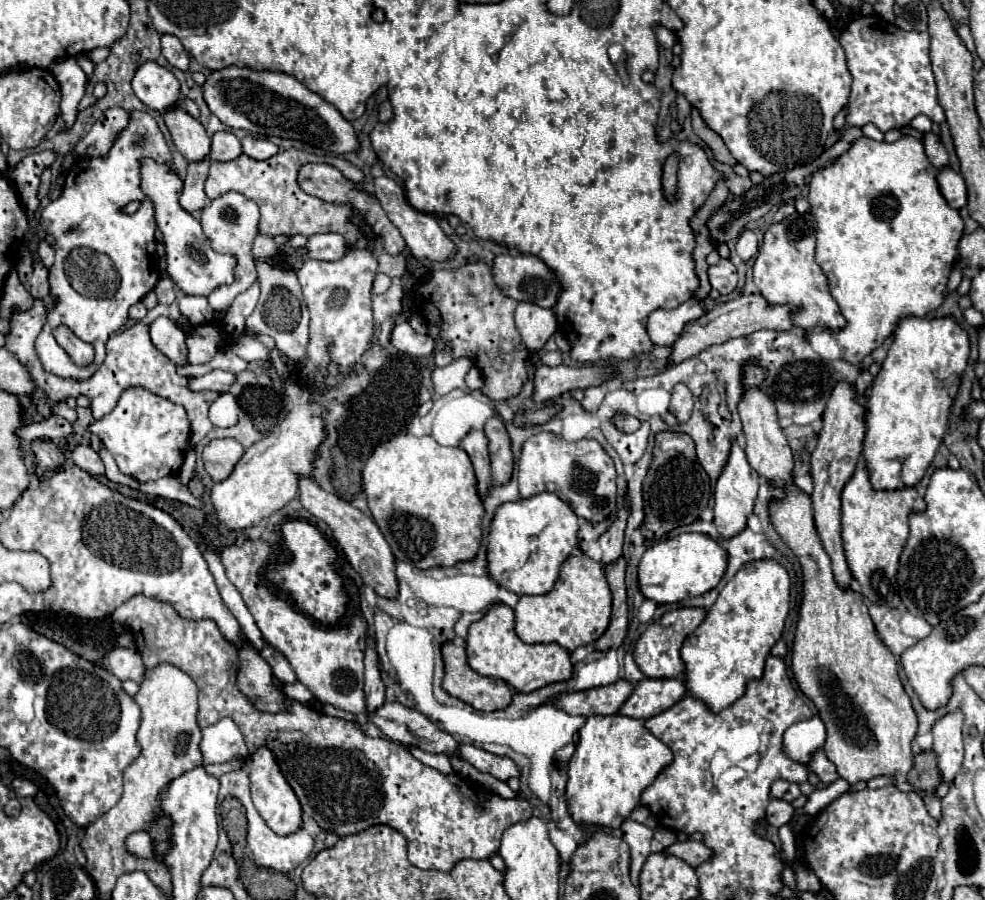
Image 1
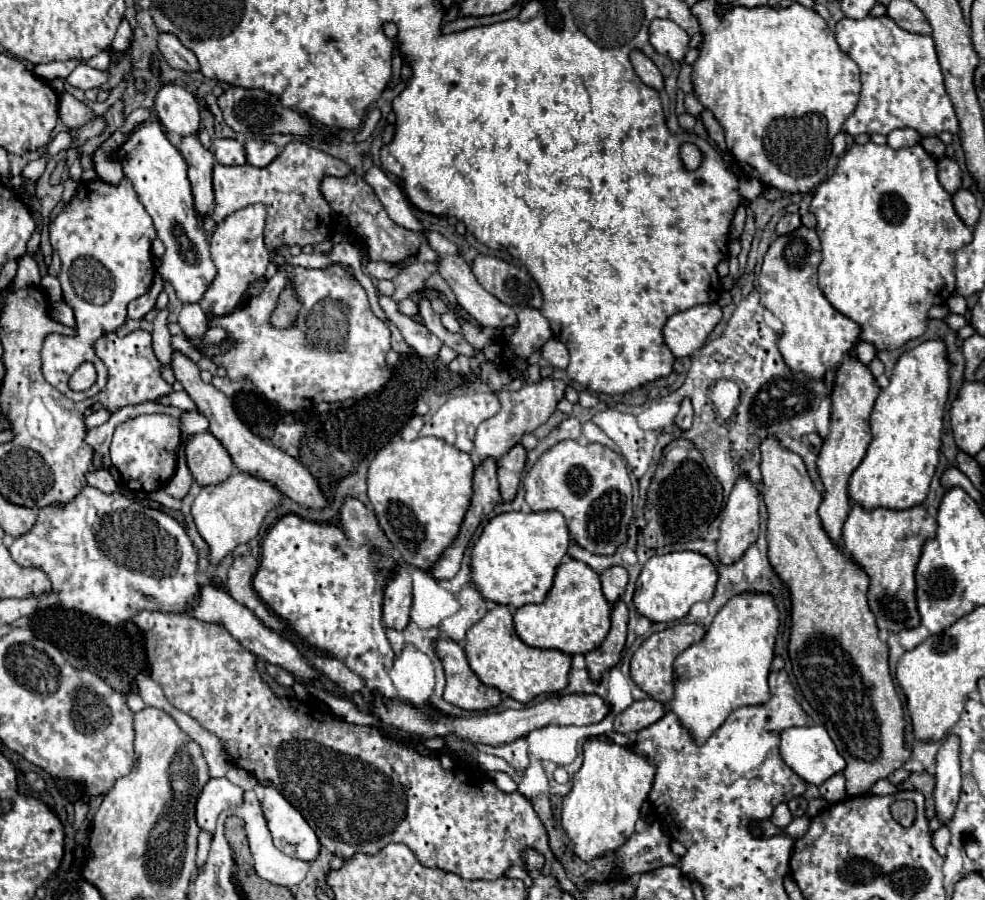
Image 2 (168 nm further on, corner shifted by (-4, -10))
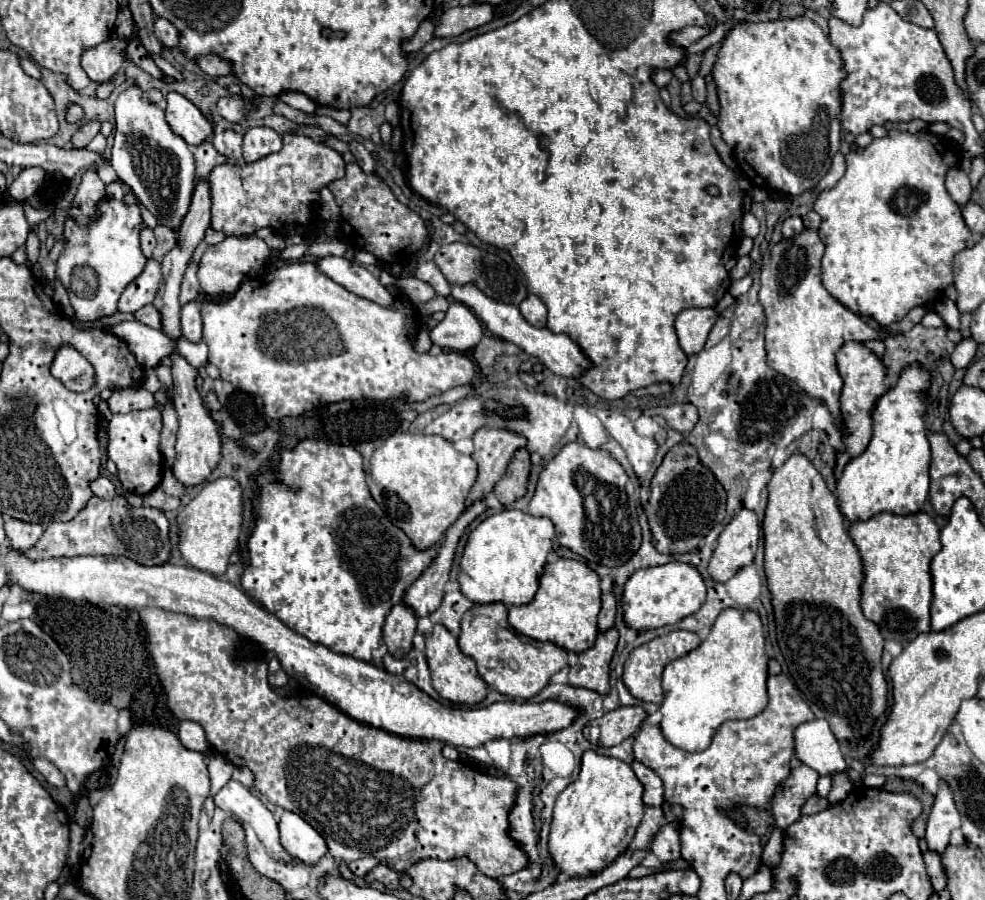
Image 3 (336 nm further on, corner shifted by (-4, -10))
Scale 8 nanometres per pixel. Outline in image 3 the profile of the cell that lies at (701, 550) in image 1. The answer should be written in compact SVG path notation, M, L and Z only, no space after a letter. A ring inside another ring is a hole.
M669 561L665 565L639 569L625 583L625 591L621 597L623 617L627 627L637 631L663 627L663 625L675 625L683 617L701 609L701 603L705 603L705 593L707 593L705 581L699 569L691 563Z

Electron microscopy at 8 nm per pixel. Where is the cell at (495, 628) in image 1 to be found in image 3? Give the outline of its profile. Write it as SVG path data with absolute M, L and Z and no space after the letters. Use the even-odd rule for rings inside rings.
M503 603L475 605L469 609L461 621L459 647L477 663L477 671L489 687L515 699L537 697L549 685L551 677L567 667L567 651L555 643L535 641L517 633L507 623L507 607Z

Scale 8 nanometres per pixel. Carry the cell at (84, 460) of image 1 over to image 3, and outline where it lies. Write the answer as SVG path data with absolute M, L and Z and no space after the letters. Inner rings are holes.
M99 475L91 483L91 491L93 491L93 495L97 495L101 499L113 499L115 497L115 485L105 475Z

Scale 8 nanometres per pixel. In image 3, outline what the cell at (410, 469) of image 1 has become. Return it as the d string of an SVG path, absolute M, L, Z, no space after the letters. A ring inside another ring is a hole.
M395 433L391 435L371 457L369 465L369 489L375 503L387 513L389 521L403 529L419 551L431 549L443 541L445 531L465 511L465 501L477 479L477 463L471 455L459 453L447 439L439 435L417 435L417 433Z

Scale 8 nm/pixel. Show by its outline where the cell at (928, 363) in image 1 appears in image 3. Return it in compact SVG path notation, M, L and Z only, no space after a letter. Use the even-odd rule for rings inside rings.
M913 363L901 371L897 385L877 401L873 411L871 443L859 457L845 465L835 489L839 509L849 521L865 521L881 511L909 515L923 507L929 493L931 463L931 447L927 439L929 431L925 425L925 391L929 391L929 387L929 371L919 363Z

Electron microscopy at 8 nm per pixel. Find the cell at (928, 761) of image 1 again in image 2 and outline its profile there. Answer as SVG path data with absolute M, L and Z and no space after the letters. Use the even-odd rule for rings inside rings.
M911 773L903 783L901 789L907 789L905 785L909 785L909 789L917 789L925 795L925 803L927 803L927 819L935 817L935 807L933 807L933 789L935 789L935 779L929 773Z

